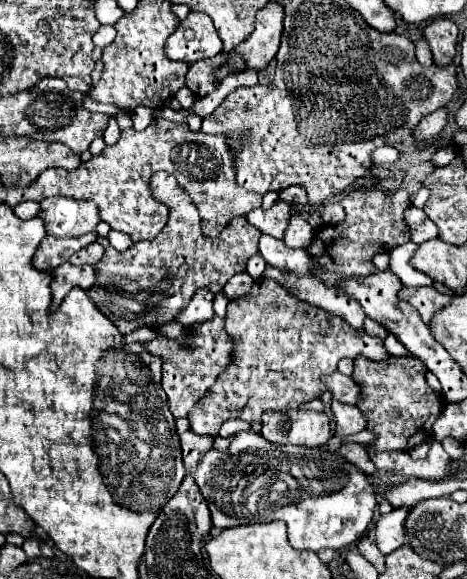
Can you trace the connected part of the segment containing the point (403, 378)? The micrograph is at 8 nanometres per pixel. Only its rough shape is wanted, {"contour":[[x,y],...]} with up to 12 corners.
{"contour":[[418,358],[354,360],[378,450],[432,438],[444,402]]}

